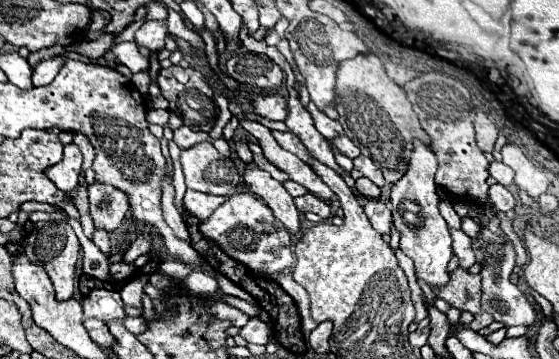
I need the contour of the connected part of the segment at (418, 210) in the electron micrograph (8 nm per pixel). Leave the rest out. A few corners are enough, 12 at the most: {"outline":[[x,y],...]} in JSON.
{"outline":[[416,143],[390,203],[400,249],[432,289],[450,279],[436,155]]}

